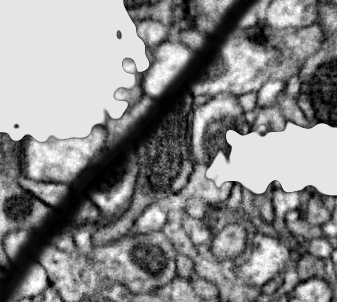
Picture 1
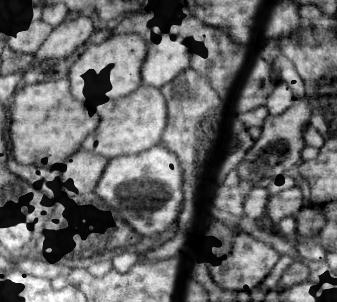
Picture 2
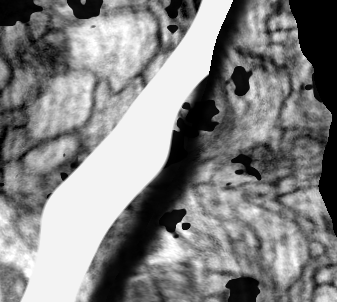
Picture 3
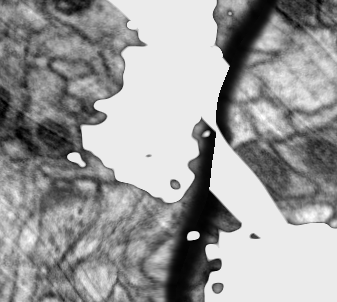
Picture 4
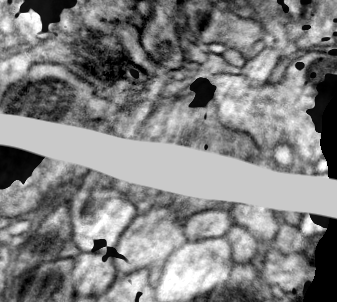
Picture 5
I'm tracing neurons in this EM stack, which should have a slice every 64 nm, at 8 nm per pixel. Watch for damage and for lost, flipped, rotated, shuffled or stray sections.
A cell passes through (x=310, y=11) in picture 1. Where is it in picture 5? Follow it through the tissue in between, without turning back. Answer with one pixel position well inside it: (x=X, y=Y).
(x=256, y=69)

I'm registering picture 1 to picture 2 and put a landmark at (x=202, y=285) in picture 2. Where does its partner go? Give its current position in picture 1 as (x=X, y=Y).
(x=212, y=280)

